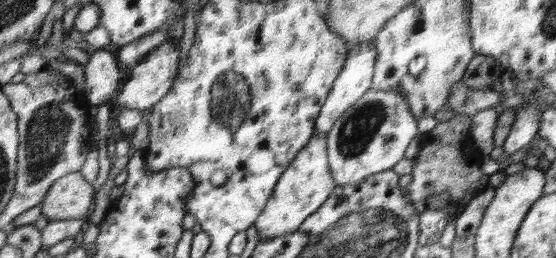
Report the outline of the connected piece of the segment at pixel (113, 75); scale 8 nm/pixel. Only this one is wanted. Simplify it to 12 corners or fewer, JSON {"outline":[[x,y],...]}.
{"outline":[[114,50],[90,54],[84,91],[98,105],[112,100],[124,75]]}

